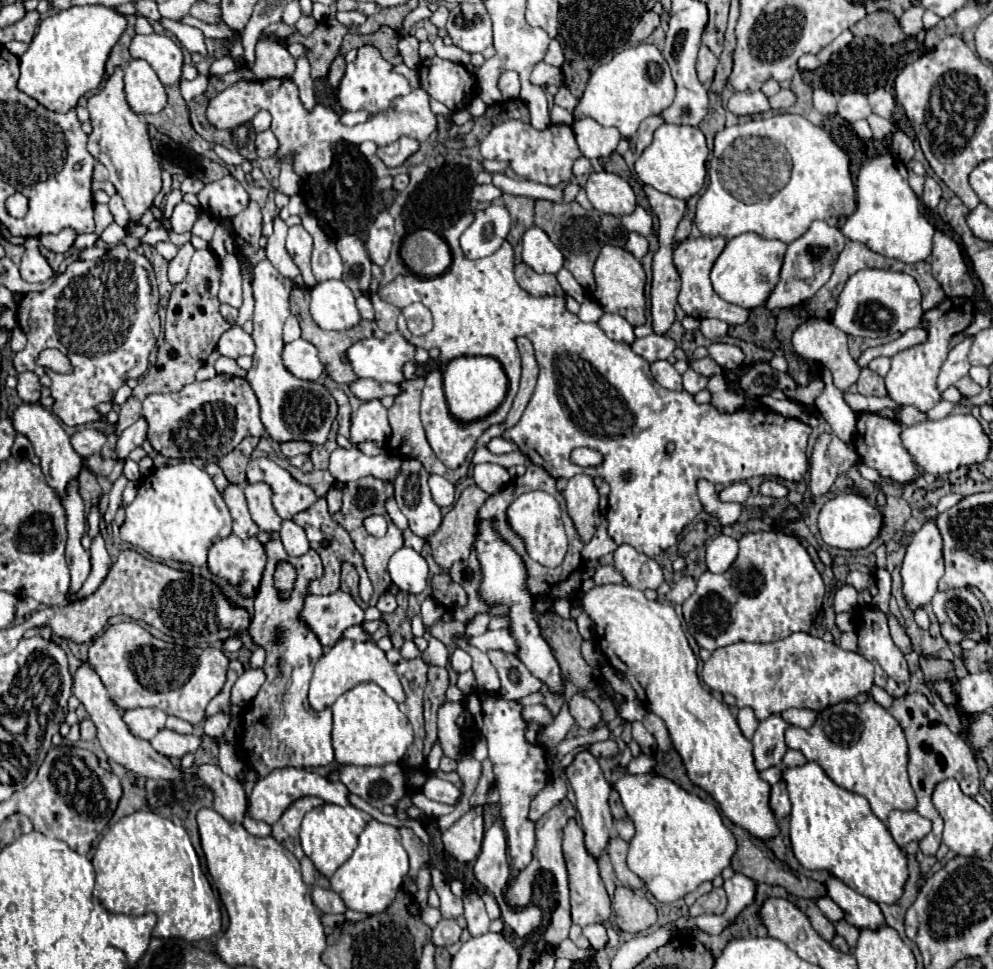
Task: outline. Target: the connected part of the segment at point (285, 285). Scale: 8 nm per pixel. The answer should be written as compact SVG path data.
M262 260L256 264L254 268L254 280L252 280L252 288L254 288L254 300L256 300L256 308L254 308L254 344L256 344L256 352L254 352L254 364L248 370L248 384L252 386L258 402L260 402L260 418L266 426L266 432L276 440L276 442L290 442L290 440L306 440L310 444L324 444L332 426L332 420L336 418L338 412L338 404L332 398L332 394L328 392L326 386L318 384L318 382L306 382L300 380L296 376L292 376L284 364L282 364L282 326L286 322L286 318L290 316L290 304L288 304L288 296L292 290L294 282L290 278L280 276L280 272L276 272L276 268L268 262Z

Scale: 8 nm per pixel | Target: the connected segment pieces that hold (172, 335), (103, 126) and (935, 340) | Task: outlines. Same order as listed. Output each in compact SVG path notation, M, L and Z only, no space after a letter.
M196 250L188 268L188 276L174 286L172 296L166 306L166 326L164 336L166 344L158 348L158 358L152 368L138 380L138 386L132 390L132 396L122 404L120 418L116 424L116 434L120 436L128 426L132 426L142 414L142 402L148 394L166 394L178 392L186 384L194 382L196 372L206 364L208 356L214 352L218 338L222 332L230 328L230 324L218 312L218 286L220 286L220 262L208 250Z
M116 66L114 74L106 80L106 86L88 98L86 108L90 112L90 124L92 124L92 132L88 136L88 152L108 168L110 182L124 198L124 206L128 208L130 218L136 220L150 208L154 196L160 192L162 170L160 170L160 162L154 156L146 132L146 122L140 116L136 116L126 102L122 74L124 68Z
M946 298L940 306L924 312L924 328L928 330L928 340L920 346L908 348L898 352L896 356L892 356L892 368L886 374L884 382L886 382L886 390L888 396L902 404L902 406L914 406L922 412L930 410L932 406L936 406L940 402L940 392L936 388L936 378L940 372L940 366L944 364L948 350L950 350L950 338L954 336L954 332L962 332L974 316L974 308L972 302L966 298L964 302L960 302L962 298Z

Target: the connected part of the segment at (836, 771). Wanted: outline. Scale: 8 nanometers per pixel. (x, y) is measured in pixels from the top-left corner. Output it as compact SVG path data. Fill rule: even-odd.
M872 698L866 702L838 702L818 712L812 728L788 726L788 748L800 750L808 761L818 762L826 776L838 786L864 796L872 812L886 822L892 808L916 808L916 796L908 780L908 744L896 718L892 718Z

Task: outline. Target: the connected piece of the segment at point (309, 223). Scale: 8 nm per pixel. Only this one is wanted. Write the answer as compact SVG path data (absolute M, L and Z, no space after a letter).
M304 216L302 224L314 236L314 250L312 250L312 272L318 282L324 280L342 279L344 266L334 240L330 240L318 226L314 216Z

